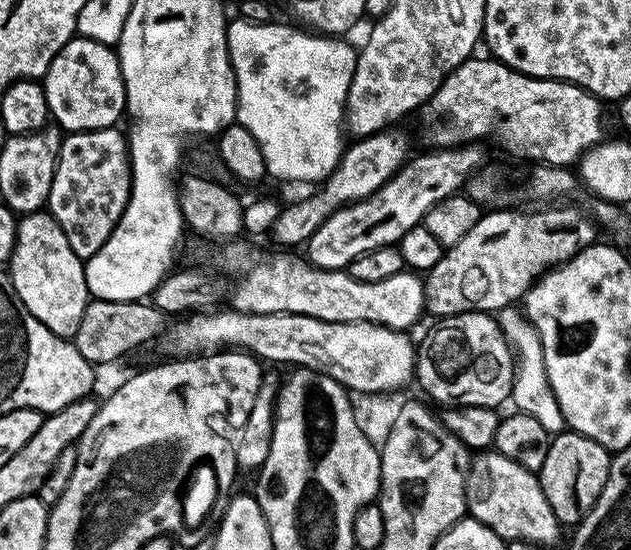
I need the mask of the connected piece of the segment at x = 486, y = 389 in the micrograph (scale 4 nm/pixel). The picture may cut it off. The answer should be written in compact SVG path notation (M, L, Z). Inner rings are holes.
M461 313L455 317L444 317L437 322L438 325L430 333L430 338L417 350L417 370L416 370L416 385L419 385L428 396L429 400L438 407L453 407L456 405L475 405L476 407L498 407L501 406L501 401L511 396L514 385L514 374L516 368L516 353L512 348L511 342L507 341L498 325L497 316L489 313Z

